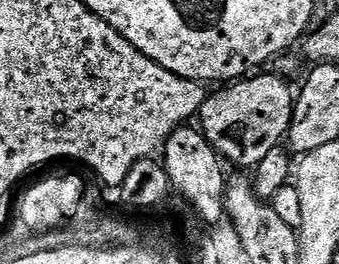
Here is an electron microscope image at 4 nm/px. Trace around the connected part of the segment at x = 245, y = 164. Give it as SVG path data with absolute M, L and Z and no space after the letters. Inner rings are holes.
M245 78L240 83L233 82L222 92L206 95L203 106L199 113L200 131L205 133L207 142L217 151L222 161L238 164L241 168L256 169L257 165L263 162L271 150L286 139L289 123L293 117L292 99L284 100L285 88L277 80L253 80L254 78Z

